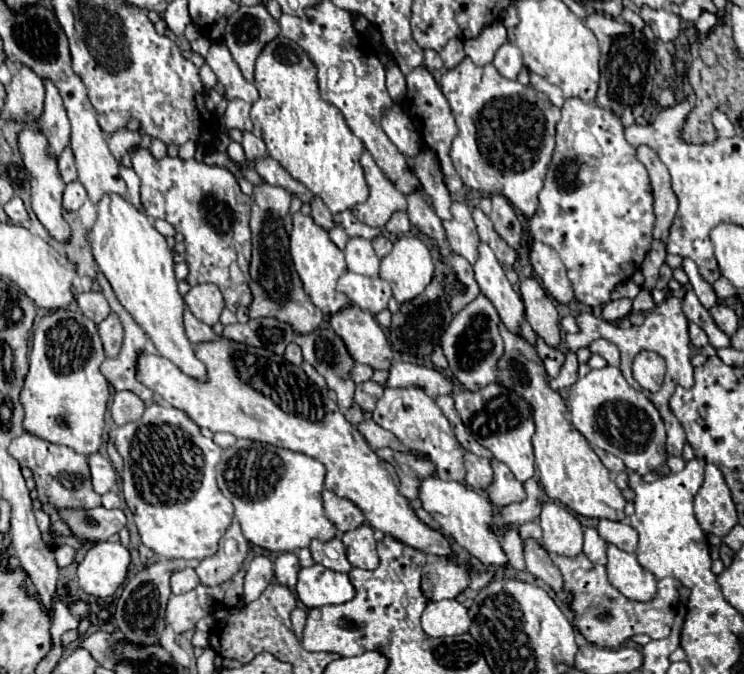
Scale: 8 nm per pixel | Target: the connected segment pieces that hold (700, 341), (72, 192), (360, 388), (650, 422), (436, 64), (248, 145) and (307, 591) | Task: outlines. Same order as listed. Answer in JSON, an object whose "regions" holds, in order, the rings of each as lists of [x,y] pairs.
{"regions":[[[[690,322],[688,326],[690,326],[690,340],[692,340],[692,344],[698,346],[698,348],[706,346],[706,344],[708,344],[708,336],[706,336],[706,332],[704,332],[700,326],[696,326],[694,322]]],[[[70,182],[64,190],[64,208],[68,212],[78,212],[78,208],[84,204],[86,200],[86,190],[80,182]]],[[[362,382],[356,386],[356,394],[354,394],[354,402],[364,410],[364,412],[372,412],[378,398],[384,394],[384,386],[376,384],[376,382]]],[[[606,366],[602,370],[592,370],[584,378],[580,378],[568,390],[568,406],[570,420],[576,430],[580,430],[592,446],[606,450],[624,460],[628,470],[638,474],[646,474],[652,470],[660,470],[660,474],[668,474],[666,468],[666,430],[658,410],[648,402],[642,392],[636,392],[622,376],[622,372],[614,366]]],[[[426,50],[426,60],[424,60],[424,66],[430,70],[430,72],[434,72],[434,70],[440,70],[442,68],[442,58],[438,56],[438,52],[436,50]]],[[[242,132],[242,148],[244,148],[248,160],[256,160],[256,158],[268,156],[266,144],[262,142],[262,138],[254,136],[252,132]]],[[[312,564],[308,568],[300,568],[296,594],[304,606],[318,608],[352,600],[354,586],[350,584],[348,574],[328,570],[322,564]]]]}

